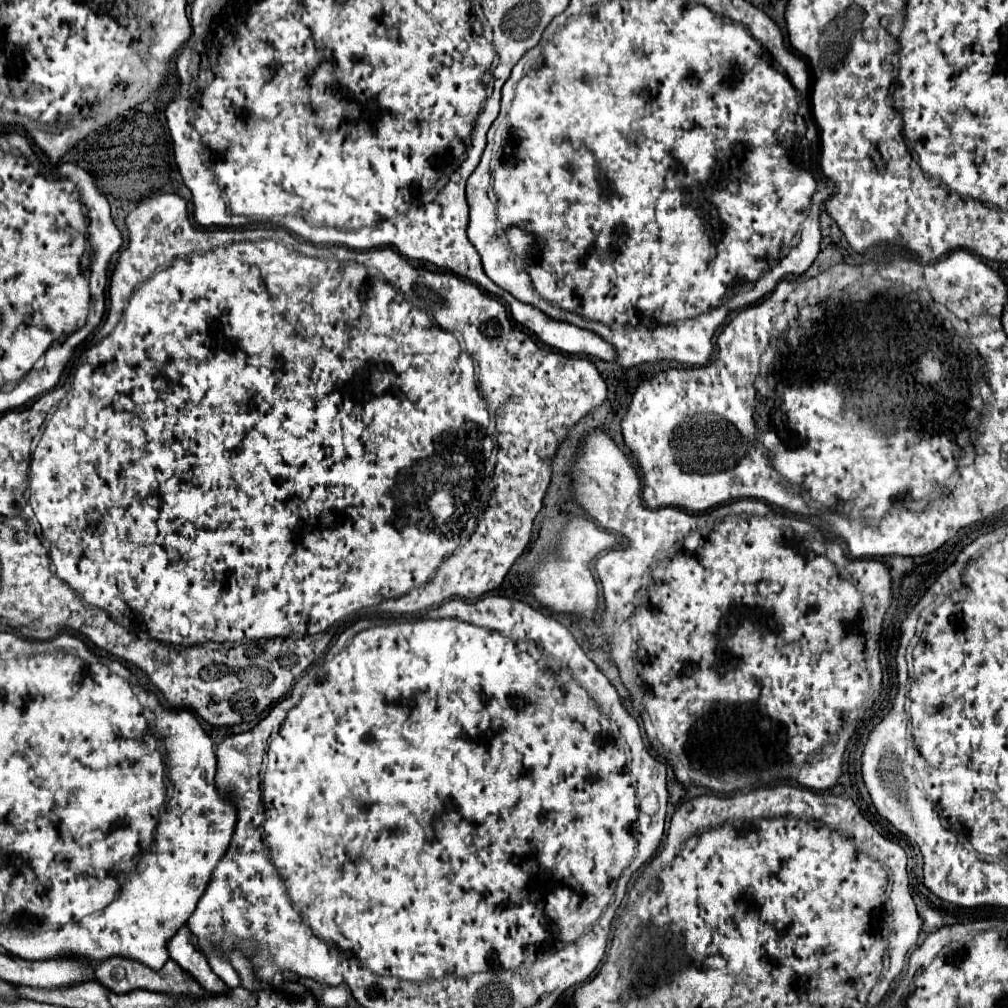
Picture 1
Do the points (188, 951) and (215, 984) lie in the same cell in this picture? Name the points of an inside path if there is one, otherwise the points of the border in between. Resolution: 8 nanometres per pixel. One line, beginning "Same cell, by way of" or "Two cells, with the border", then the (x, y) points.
Same cell, by way of (188, 963)

